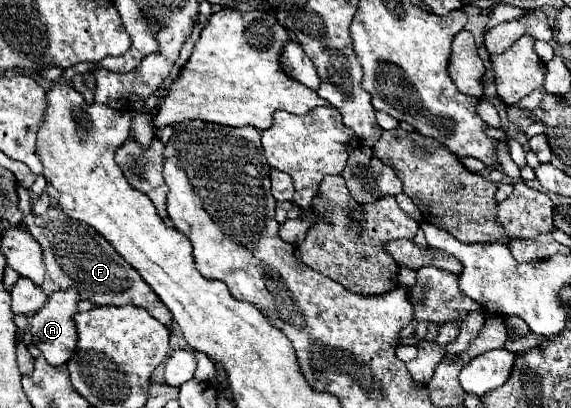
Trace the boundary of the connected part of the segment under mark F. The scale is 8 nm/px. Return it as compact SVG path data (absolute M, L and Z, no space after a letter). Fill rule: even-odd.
M22 188L20 196L20 210L22 222L26 230L40 242L44 264L52 282L58 284L62 290L76 290L82 300L90 300L94 306L124 306L132 304L138 308L148 310L156 320L160 320L166 328L170 328L170 310L160 302L160 298L142 282L142 276L124 262L124 258L110 246L106 238L102 238L94 228L86 222L74 220L66 216L58 206L50 206L44 214L36 216L30 208L30 192ZM54 264L62 264L54 270Z

